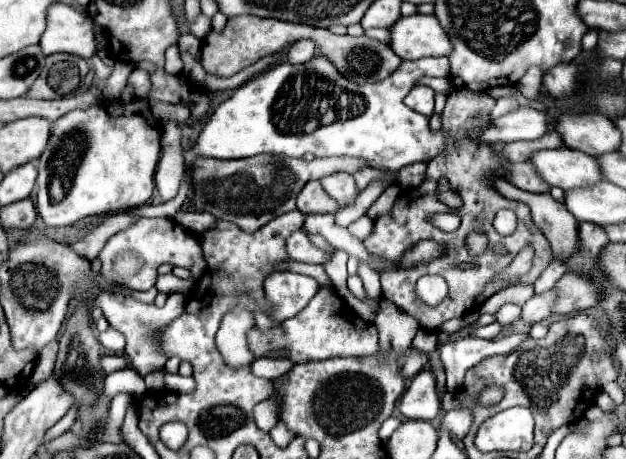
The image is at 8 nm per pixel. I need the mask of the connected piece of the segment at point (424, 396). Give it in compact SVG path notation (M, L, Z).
M432 370L418 372L400 398L398 410L410 420L434 420L440 412L436 378Z

